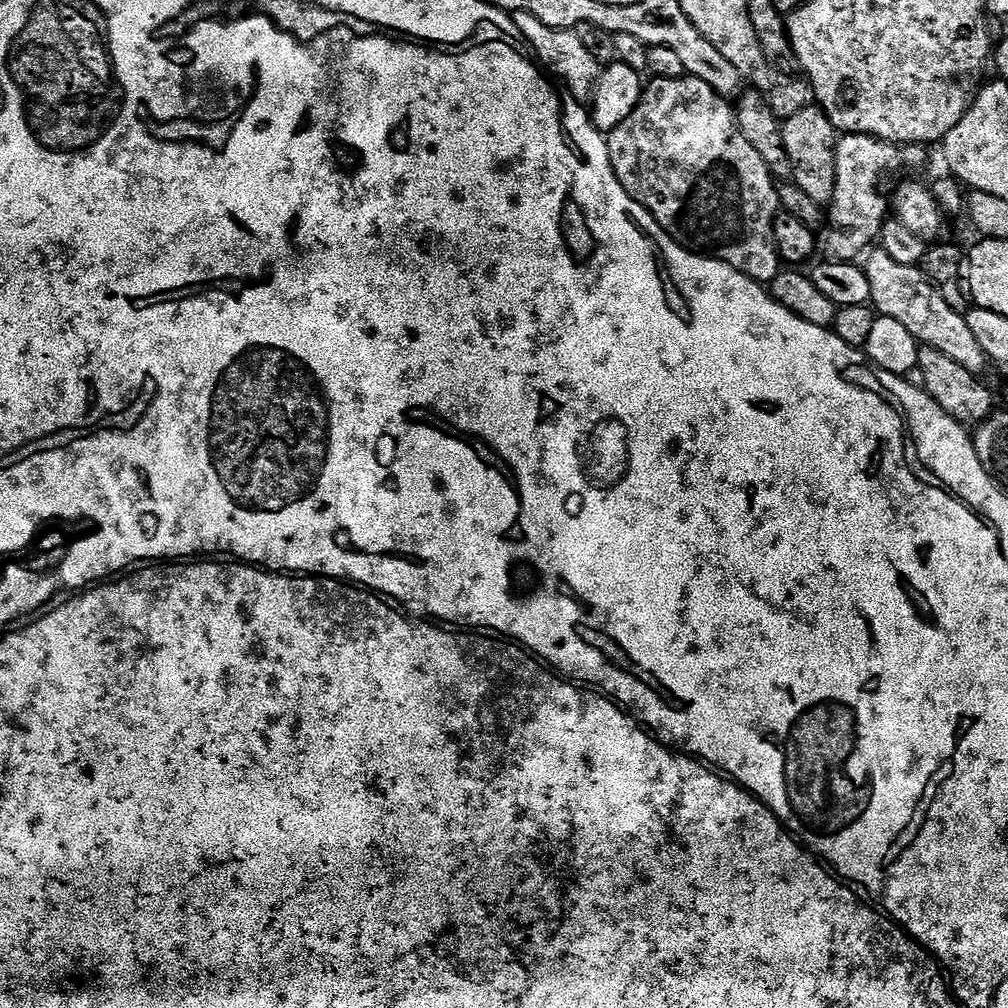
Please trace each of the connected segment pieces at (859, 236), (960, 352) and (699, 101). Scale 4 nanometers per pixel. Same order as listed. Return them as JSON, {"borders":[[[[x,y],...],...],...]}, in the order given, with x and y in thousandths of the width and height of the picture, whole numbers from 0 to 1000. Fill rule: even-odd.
{"borders":[[[[837,133],[830,138],[829,188],[825,201],[819,206],[819,225],[815,230],[815,250],[820,257],[852,259],[872,239],[873,229],[883,210],[883,198],[879,190],[877,194],[877,174],[891,170],[896,163],[901,167],[915,166],[921,159],[921,151],[920,146],[912,143],[890,145],[882,143],[880,139],[872,139],[870,135]]],[[[875,248],[862,249],[855,265],[859,276],[863,276],[864,305],[872,313],[895,319],[916,344],[931,347],[938,351],[938,355],[946,355],[946,359],[958,363],[958,367],[972,371],[978,354],[970,335],[966,335],[962,327],[959,313],[946,309],[912,265],[895,264],[895,260],[887,260],[887,256]]],[[[680,73],[673,77],[657,77],[656,79],[647,77],[644,80],[644,83],[642,80],[638,84],[635,103],[627,110],[625,117],[621,117],[621,121],[614,123],[608,131],[602,132],[601,135],[605,149],[605,161],[609,165],[609,173],[613,177],[613,181],[617,181],[621,192],[625,192],[625,196],[629,196],[629,200],[633,200],[641,207],[653,220],[653,224],[657,224],[657,228],[666,232],[674,242],[682,244],[688,250],[720,260],[724,264],[728,264],[728,268],[740,272],[746,278],[751,278],[753,282],[765,283],[767,276],[776,269],[772,244],[768,240],[768,220],[776,209],[774,192],[768,182],[766,170],[760,165],[760,161],[756,161],[752,149],[748,149],[748,145],[744,145],[744,141],[740,141],[740,137],[736,137],[736,129],[730,124],[727,104],[714,96],[703,83],[696,81],[690,75]]]]}

